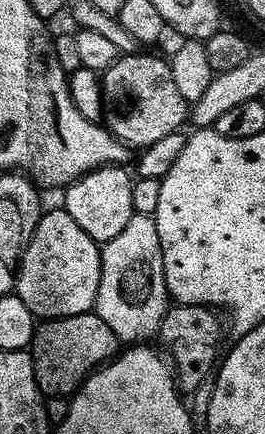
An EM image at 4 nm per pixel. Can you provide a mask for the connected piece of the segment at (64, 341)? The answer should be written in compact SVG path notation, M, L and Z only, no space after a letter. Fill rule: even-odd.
M94 311L58 317L37 324L30 352L36 382L40 392L48 397L71 395L80 388L88 374L99 369L105 361L116 356L122 342L102 323Z

